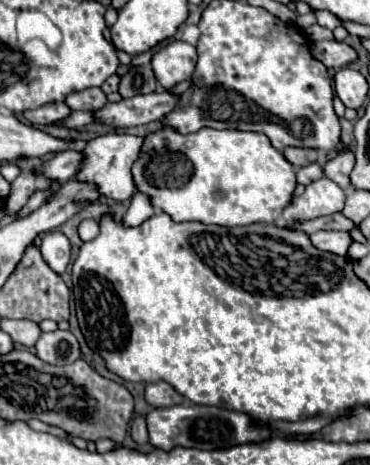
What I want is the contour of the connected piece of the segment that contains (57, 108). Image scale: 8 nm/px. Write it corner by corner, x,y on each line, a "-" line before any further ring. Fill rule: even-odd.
47,103
47,105
41,105
37,109
27,109
23,111
23,117
35,125
35,127
43,127
43,125
49,125
57,119
63,119
69,115
69,107
65,103

